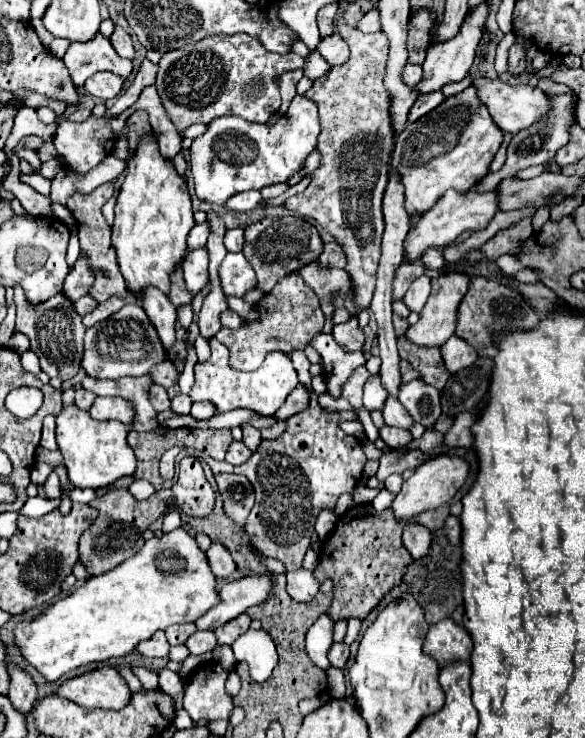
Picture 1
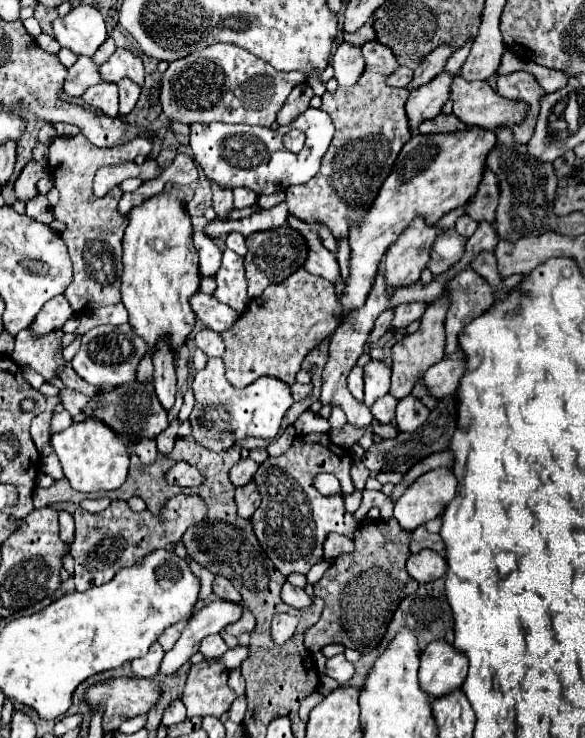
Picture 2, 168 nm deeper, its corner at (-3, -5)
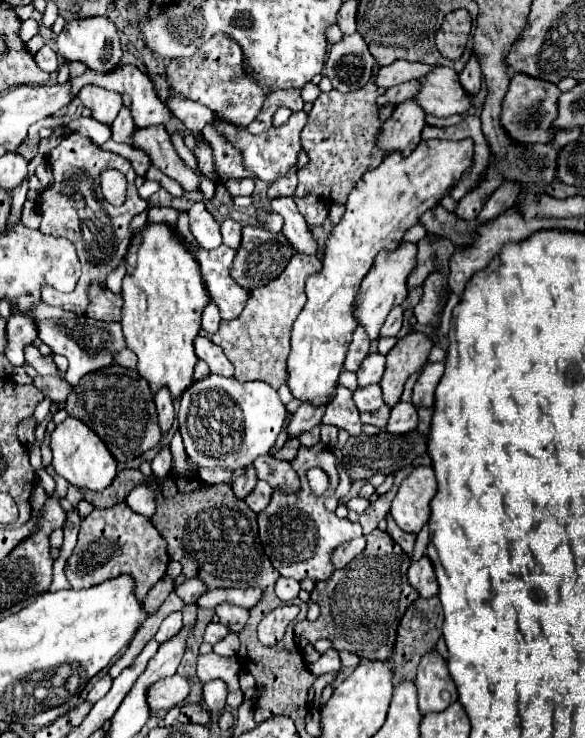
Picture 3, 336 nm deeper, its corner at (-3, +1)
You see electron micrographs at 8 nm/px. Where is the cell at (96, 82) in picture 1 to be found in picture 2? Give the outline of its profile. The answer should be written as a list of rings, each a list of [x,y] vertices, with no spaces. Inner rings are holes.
[[[97,83],[83,93],[83,101],[91,107],[101,109],[105,115],[115,117],[119,111],[119,93],[115,83]]]

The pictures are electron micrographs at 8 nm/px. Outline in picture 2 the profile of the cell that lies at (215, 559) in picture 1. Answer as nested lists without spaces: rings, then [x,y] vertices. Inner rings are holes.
[[[217,575],[215,581],[213,581],[213,593],[219,595],[219,597],[223,597],[223,599],[229,599],[229,601],[241,603],[241,595],[235,591],[233,583],[231,583],[229,579],[221,577],[221,575]]]

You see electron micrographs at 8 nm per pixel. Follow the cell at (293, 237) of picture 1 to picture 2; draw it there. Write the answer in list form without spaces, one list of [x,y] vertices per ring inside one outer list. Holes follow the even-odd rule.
[[[289,225],[267,229],[267,231],[255,231],[247,237],[247,255],[245,255],[245,271],[249,281],[249,299],[255,299],[265,291],[265,287],[273,283],[285,281],[291,273],[295,273],[303,263],[307,261],[307,241],[305,237],[295,231]]]

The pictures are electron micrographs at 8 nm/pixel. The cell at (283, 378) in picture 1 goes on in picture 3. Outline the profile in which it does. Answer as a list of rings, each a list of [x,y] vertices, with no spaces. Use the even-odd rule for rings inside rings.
[[[209,375],[203,381],[195,381],[183,393],[179,407],[179,431],[185,443],[185,453],[197,469],[223,467],[235,471],[269,453],[283,429],[285,415],[287,413],[277,391],[263,381],[241,383],[235,377]],[[237,405],[243,417],[237,417]]]

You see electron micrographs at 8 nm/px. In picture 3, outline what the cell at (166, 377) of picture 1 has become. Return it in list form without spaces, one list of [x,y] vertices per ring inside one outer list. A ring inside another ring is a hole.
[[[121,349],[119,353],[113,355],[113,361],[123,365],[123,367],[129,367],[129,369],[135,369],[135,365],[137,365],[137,357],[131,349]]]

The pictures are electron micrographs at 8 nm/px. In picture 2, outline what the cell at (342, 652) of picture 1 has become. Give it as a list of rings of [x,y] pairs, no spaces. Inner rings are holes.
[[[335,655],[327,659],[327,675],[333,677],[339,687],[343,687],[353,677],[353,663],[349,663],[345,655]]]

